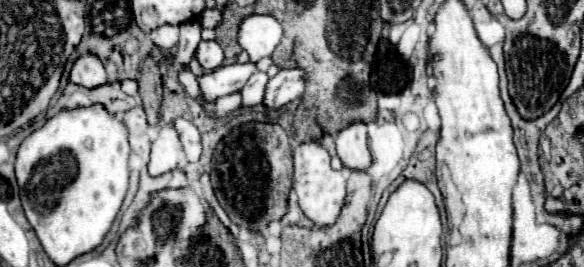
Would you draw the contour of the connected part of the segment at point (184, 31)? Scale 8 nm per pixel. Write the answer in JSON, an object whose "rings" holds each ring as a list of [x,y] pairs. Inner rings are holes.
{"rings":[[[186,21],[180,25],[180,36],[178,42],[178,55],[170,61],[164,61],[166,65],[188,65],[192,55],[201,41],[201,26],[198,21]],[[194,35],[194,37],[192,37]]]}

